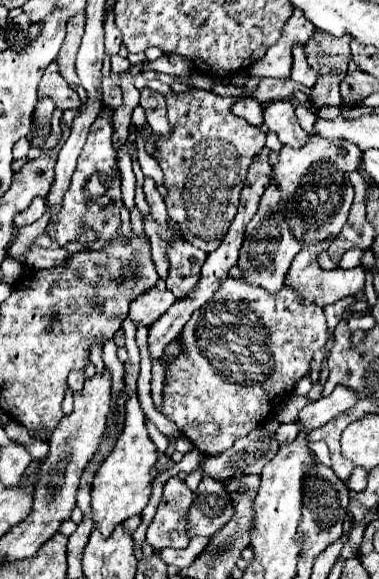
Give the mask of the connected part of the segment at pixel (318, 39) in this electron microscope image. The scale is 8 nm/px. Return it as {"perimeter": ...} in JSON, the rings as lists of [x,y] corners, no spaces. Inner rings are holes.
{"perimeter":[[[315,29],[315,33],[305,43],[305,55],[309,65],[319,73],[337,73],[339,77],[347,73],[347,63],[351,59],[349,35],[333,37]]]}

